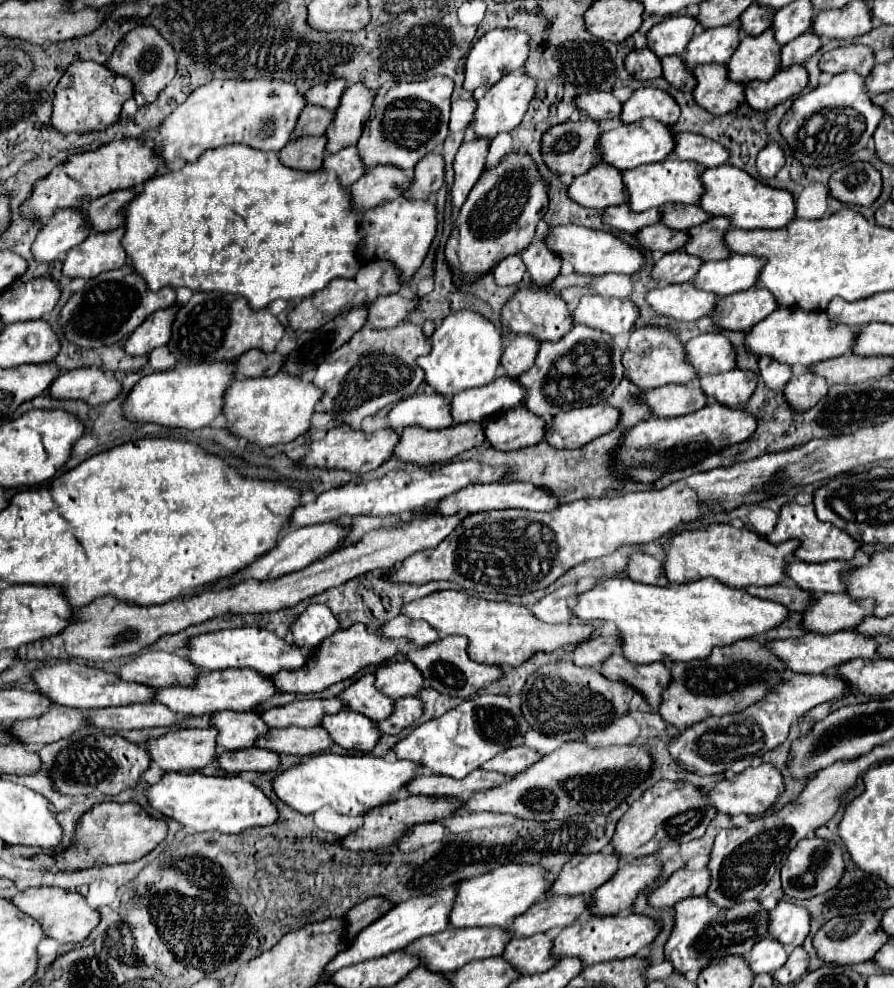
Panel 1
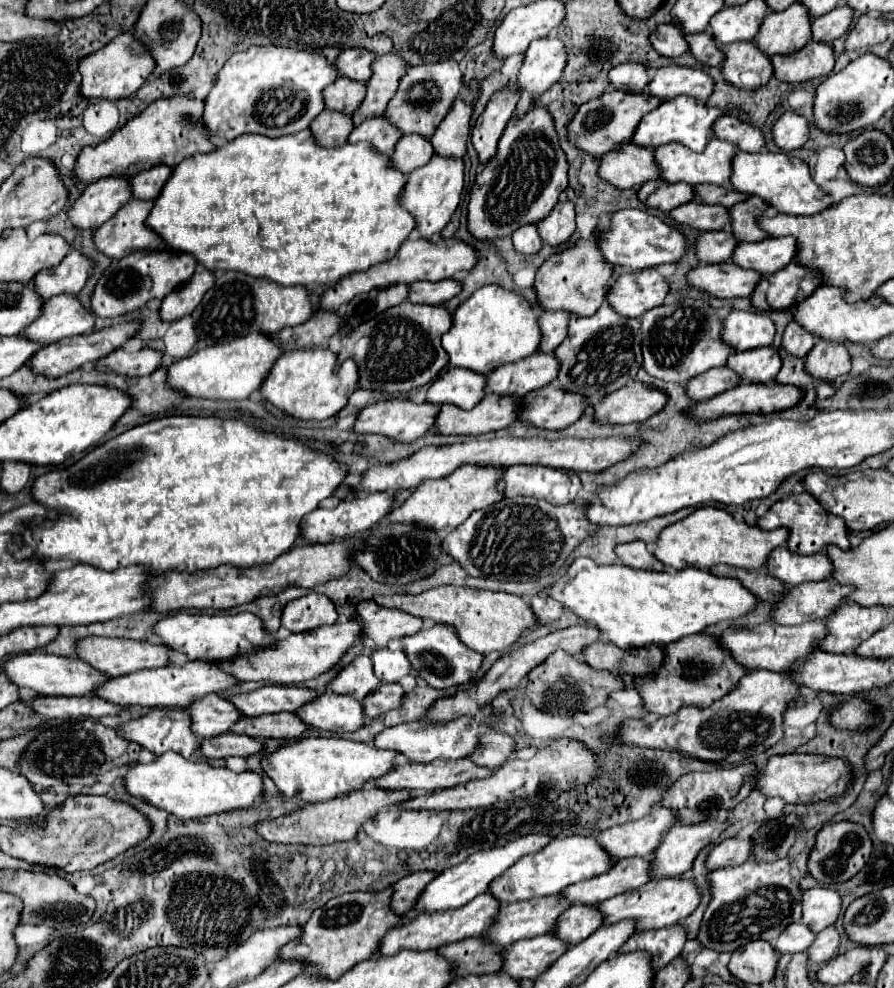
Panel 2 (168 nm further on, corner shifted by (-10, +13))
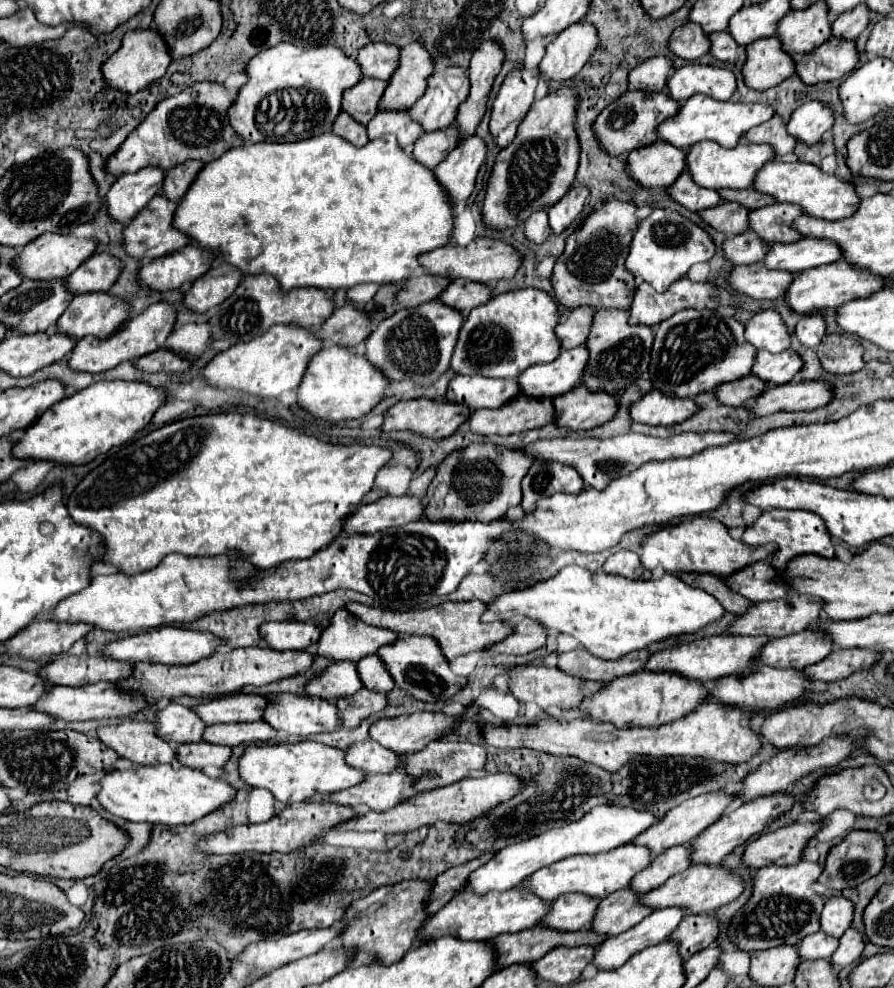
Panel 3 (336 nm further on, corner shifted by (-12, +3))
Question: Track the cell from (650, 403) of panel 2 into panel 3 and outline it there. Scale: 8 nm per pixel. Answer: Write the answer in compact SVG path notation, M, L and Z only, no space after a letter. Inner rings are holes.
M649 391L633 405L633 419L645 425L675 425L699 411L693 399L679 399L661 391Z

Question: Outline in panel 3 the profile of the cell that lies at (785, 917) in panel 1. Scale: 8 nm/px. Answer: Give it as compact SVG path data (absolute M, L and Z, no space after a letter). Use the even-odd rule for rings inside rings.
M833 897L821 913L821 929L833 937L841 937L853 923L855 905L845 897Z

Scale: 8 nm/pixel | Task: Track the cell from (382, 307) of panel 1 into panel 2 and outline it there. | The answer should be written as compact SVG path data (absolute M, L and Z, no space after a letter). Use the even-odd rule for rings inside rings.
M453 279L443 281L415 281L409 285L409 303L421 303L421 305L443 305L445 301L453 299L459 293L459 283Z

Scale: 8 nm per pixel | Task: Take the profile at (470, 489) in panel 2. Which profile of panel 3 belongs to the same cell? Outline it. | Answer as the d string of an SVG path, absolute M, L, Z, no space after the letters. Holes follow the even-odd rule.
M471 443L453 451L439 467L427 491L425 515L431 521L471 519L489 523L503 519L511 507L521 503L521 479L533 465L533 455L493 443ZM487 465L487 467L485 467Z

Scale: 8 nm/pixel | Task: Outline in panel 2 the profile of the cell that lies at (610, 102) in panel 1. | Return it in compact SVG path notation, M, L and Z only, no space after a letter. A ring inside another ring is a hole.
M623 63L623 65L617 65L609 73L609 83L615 89L623 87L623 91L627 91L627 93L643 93L647 83L649 83L647 69L641 63Z

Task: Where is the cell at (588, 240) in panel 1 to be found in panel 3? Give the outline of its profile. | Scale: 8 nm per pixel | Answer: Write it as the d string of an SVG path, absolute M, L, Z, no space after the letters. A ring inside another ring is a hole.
M655 209L647 219L639 223L637 235L631 243L631 253L627 257L627 269L635 275L637 283L651 283L659 293L667 291L671 283L683 279L691 265L699 261L709 261L715 255L715 243L711 235L689 221L687 217L679 215L677 211Z

